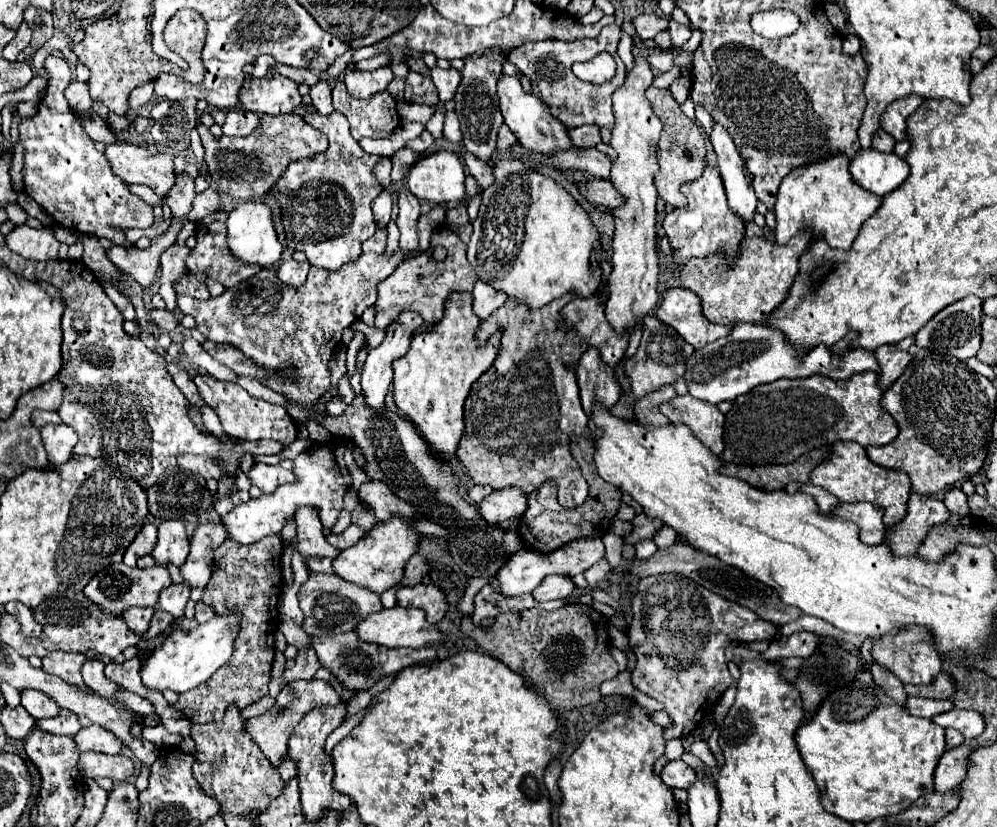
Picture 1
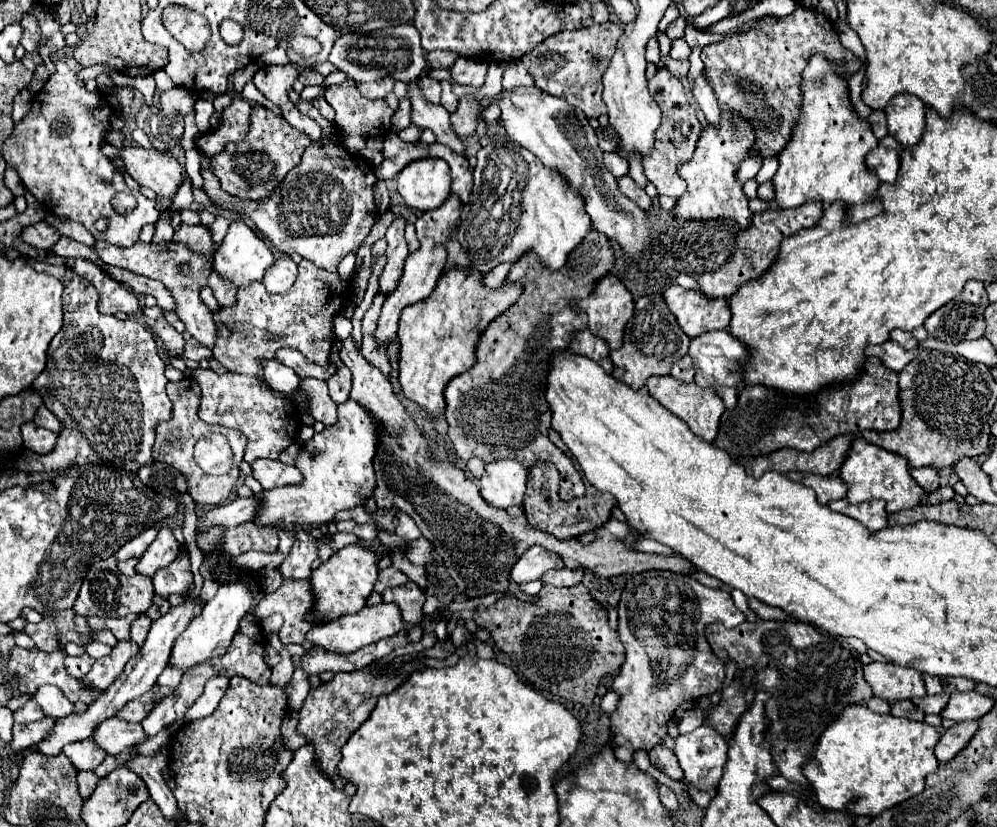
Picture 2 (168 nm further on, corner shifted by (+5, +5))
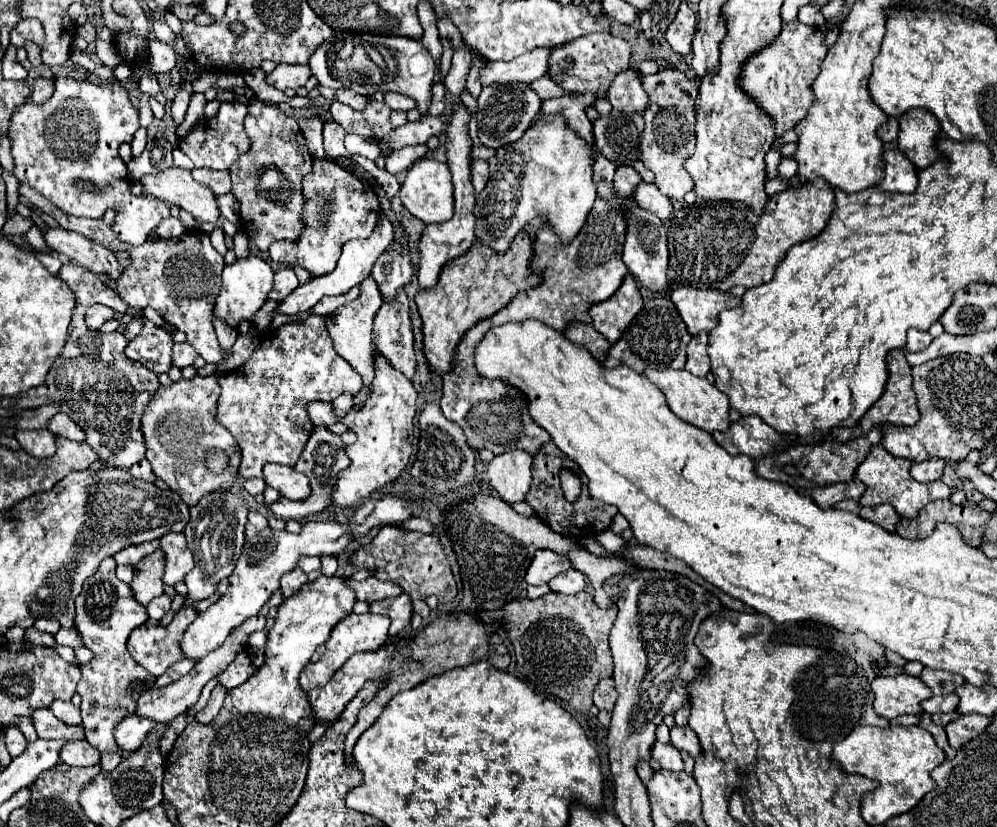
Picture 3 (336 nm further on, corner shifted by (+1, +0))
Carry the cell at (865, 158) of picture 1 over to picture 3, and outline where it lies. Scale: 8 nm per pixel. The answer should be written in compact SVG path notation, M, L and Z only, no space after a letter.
M886 150L884 178L878 182L878 188L882 188L884 192L910 194L916 190L916 184L918 184L916 166L900 150Z

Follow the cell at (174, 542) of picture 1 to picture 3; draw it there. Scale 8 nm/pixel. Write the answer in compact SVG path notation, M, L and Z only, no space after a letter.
M156 550L154 554L148 554L138 564L134 564L134 580L130 582L130 590L134 594L134 600L142 606L148 606L152 598L162 594L162 566L164 566L164 554L162 550Z

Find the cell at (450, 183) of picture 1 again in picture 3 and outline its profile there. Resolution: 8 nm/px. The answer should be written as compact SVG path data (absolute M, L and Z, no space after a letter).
M440 162L440 168L410 168L400 188L400 200L424 224L450 220L454 192L448 166Z

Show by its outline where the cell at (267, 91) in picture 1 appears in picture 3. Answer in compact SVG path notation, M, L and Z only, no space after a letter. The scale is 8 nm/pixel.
M278 64L272 74L266 76L268 84L272 84L278 90L286 88L298 88L308 82L312 76L310 66L300 66L300 64Z

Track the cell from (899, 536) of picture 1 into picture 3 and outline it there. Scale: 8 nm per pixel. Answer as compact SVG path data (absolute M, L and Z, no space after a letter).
M928 458L926 462L914 462L910 474L918 482L934 482L934 480L940 480L942 470L944 470L942 458Z

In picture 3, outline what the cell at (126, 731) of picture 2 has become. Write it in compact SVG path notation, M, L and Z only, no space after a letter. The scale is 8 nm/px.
M126 716L114 736L116 736L116 744L124 750L124 752L134 752L138 750L138 746L142 746L142 742L146 740L146 734L150 734L154 730L156 722L150 718L142 718L142 716Z

